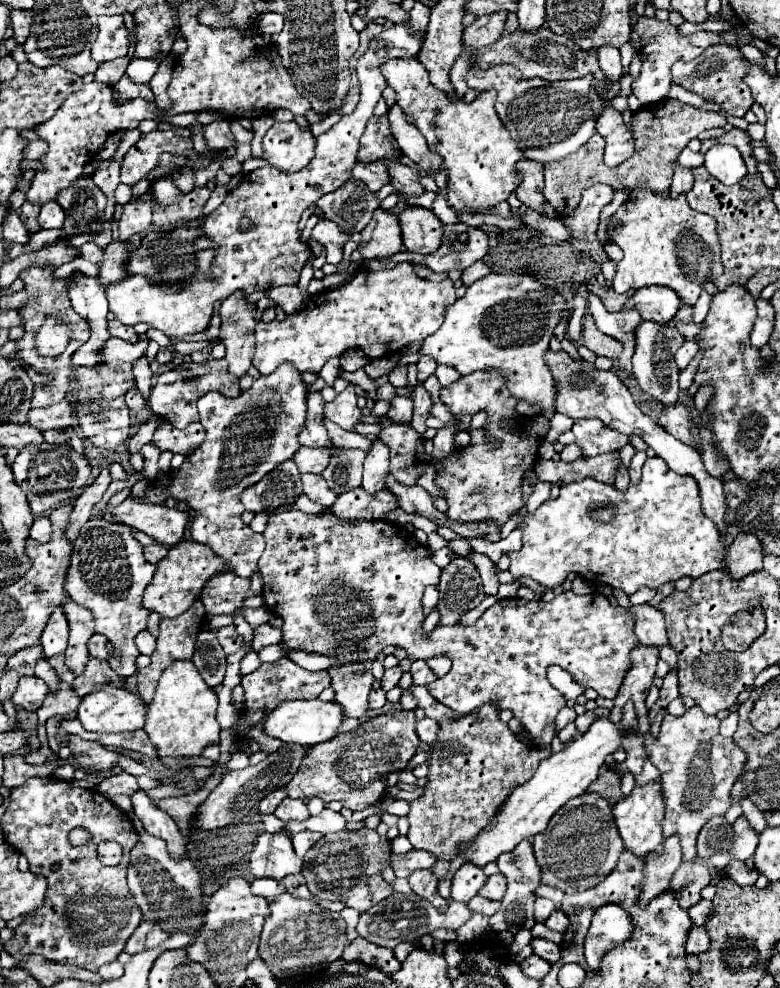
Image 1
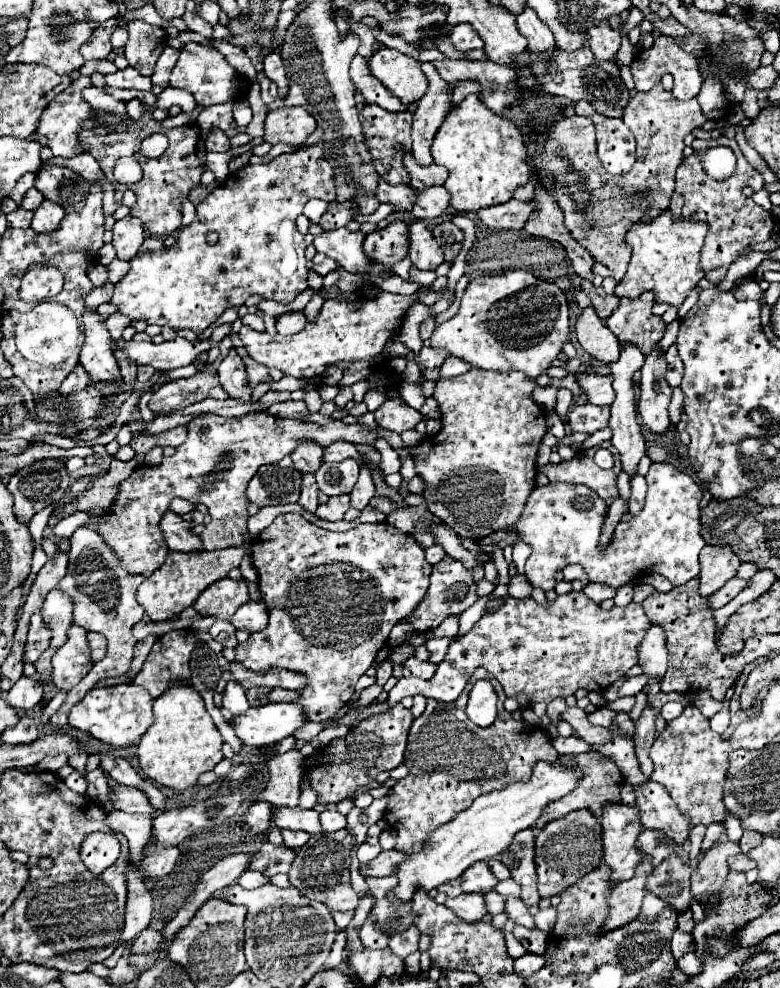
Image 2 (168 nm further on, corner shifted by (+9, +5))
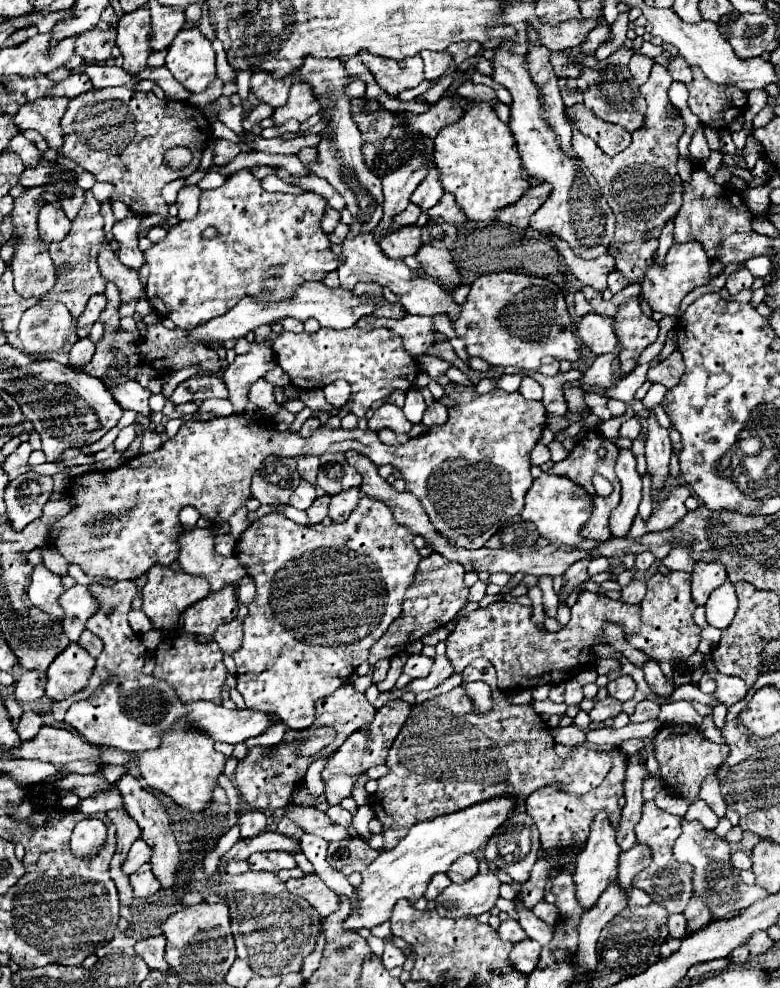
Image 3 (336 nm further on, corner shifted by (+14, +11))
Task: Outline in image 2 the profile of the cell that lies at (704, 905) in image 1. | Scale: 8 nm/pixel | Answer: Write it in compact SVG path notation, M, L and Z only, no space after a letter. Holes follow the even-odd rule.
M685 910L685 914L679 914L679 920L677 920L677 924L679 924L677 928L679 928L681 932L685 932L685 934L691 934L691 932L693 932L693 926L695 926L691 910Z

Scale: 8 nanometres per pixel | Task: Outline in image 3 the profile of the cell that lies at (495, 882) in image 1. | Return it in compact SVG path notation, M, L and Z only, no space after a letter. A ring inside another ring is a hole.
M466 854L460 860L456 860L456 864L452 864L452 868L448 870L448 878L452 882L466 882L470 878L474 878L478 874L478 858L474 854Z

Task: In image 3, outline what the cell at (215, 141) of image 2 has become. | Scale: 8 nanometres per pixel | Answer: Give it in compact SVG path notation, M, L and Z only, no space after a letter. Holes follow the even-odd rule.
M214 140L212 152L214 152L214 164L220 166L220 164L230 162L240 152L240 148L238 148L238 144L234 144L230 140Z

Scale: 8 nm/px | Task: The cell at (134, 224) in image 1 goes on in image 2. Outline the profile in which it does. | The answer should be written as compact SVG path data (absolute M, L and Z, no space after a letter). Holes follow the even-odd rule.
M125 216L123 220L115 222L113 226L113 246L117 250L117 258L121 260L133 260L141 248L145 240L145 230L143 230L143 222L133 218L133 216Z

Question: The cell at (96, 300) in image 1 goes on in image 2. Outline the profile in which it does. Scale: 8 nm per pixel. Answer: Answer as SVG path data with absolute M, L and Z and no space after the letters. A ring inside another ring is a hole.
M85 310L83 326L85 326L85 344L81 348L79 364L89 372L93 382L119 384L121 392L125 392L127 388L123 386L123 376L113 356L111 336L105 328L105 322L101 320L99 314Z

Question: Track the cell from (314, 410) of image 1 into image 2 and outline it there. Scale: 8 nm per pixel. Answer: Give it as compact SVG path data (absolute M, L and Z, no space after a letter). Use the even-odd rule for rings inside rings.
M303 442L297 446L297 450L291 454L291 458L299 472L315 474L319 470L319 466L323 464L323 450L315 442Z

